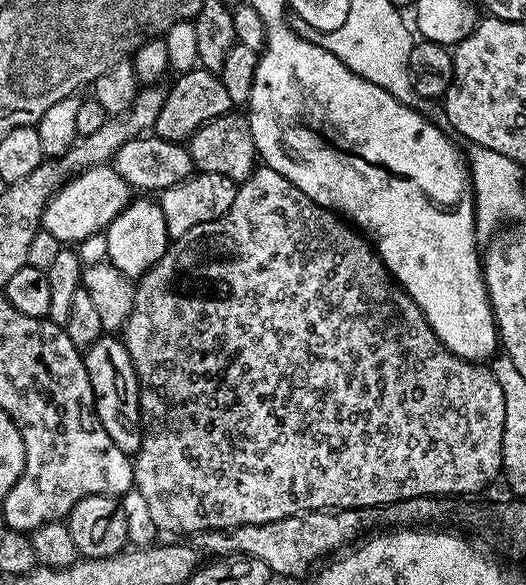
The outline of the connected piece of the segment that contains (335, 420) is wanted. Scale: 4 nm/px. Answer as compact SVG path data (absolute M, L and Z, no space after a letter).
M266 166L256 167L255 171L239 184L237 198L233 198L233 206L216 220L213 231L219 235L221 243L227 247L228 256L224 260L206 260L199 253L199 248L194 244L194 239L187 238L177 240L167 245L167 253L143 276L138 277L135 286L135 305L129 314L127 324L124 326L121 339L123 345L129 350L129 358L135 367L135 373L139 379L139 413L143 423L143 437L139 451L134 453L133 463L135 466L134 491L140 492L149 506L149 515L152 516L156 529L163 532L207 532L210 528L236 528L242 524L264 524L265 522L277 522L281 518L289 518L300 510L338 510L341 508L381 508L385 504L392 504L398 500L408 500L418 496L438 496L440 498L464 498L474 492L482 490L486 484L491 484L495 479L500 479L504 471L503 466L503 431L505 430L505 394L501 390L501 382L497 382L494 371L482 363L472 363L463 360L457 354L453 354L437 338L435 331L429 326L425 314L395 283L387 267L381 262L381 258L371 247L371 241L360 234L346 219L340 218L330 208L323 208L317 202L313 202L289 178L277 174L277 170Z

